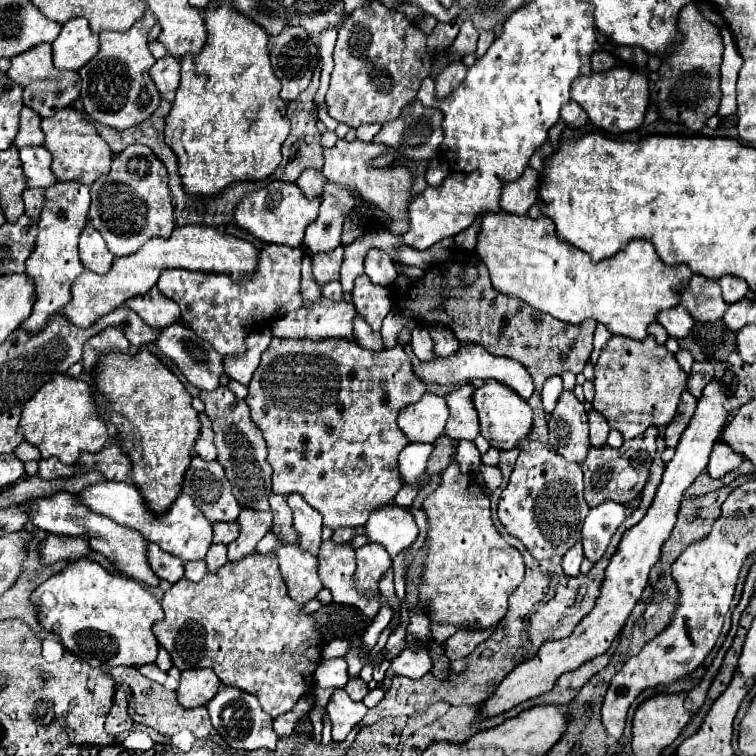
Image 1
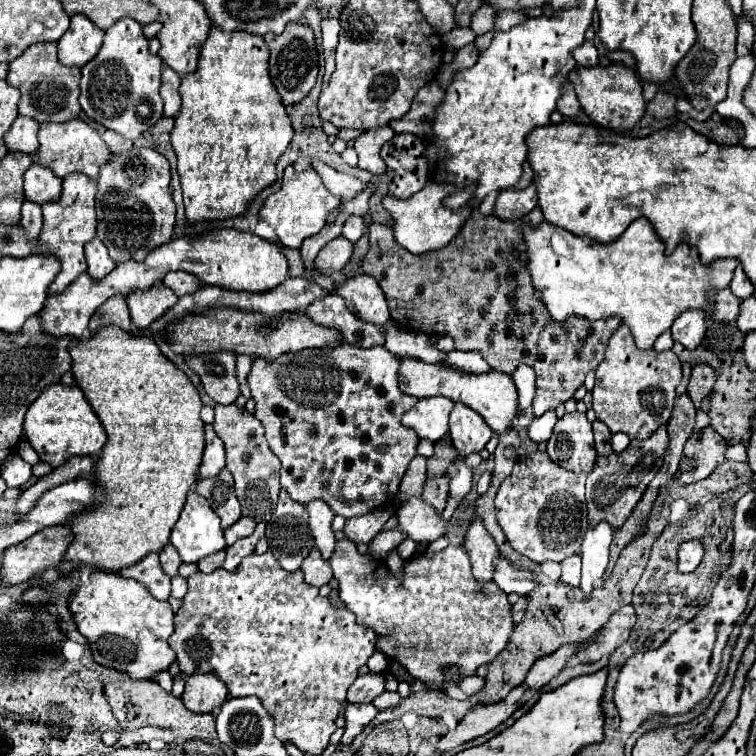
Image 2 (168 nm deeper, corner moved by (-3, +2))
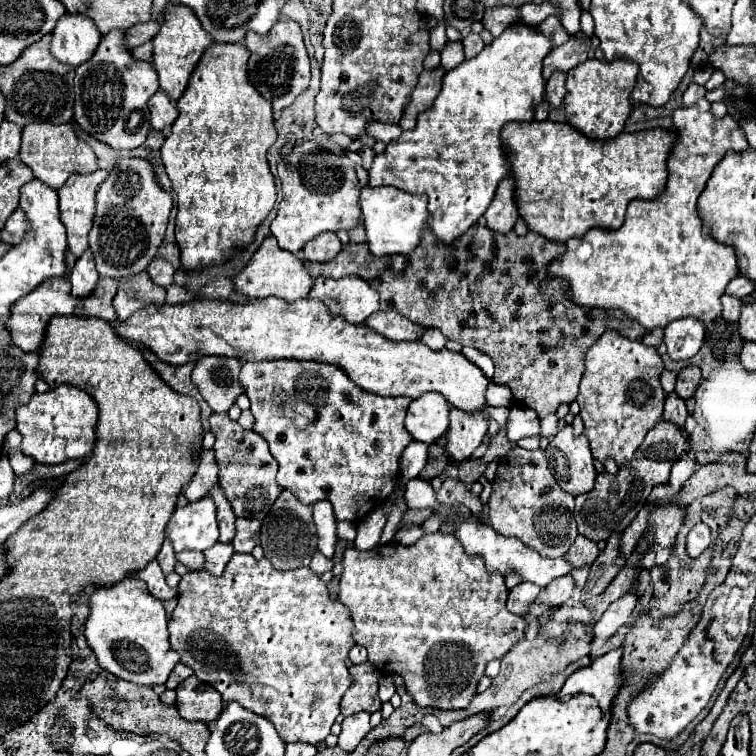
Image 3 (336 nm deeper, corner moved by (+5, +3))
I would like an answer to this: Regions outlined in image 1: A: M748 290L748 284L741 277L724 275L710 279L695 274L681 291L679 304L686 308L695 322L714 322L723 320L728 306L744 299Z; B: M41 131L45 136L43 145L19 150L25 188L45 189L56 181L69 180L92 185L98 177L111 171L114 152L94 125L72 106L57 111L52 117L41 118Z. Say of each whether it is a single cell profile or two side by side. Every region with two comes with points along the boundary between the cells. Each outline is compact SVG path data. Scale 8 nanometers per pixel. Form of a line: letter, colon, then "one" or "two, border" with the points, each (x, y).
A: two, border (719, 279), (722, 298), (729, 305)
B: two, border (43, 145), (51, 155), (49, 169), (57, 180)

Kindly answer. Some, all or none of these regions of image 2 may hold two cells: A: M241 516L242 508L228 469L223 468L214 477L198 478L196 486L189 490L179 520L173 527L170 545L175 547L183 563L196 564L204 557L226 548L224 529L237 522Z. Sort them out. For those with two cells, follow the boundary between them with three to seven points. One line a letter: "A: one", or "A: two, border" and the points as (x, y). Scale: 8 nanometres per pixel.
A: two, border (194, 488), (211, 505), (223, 529)

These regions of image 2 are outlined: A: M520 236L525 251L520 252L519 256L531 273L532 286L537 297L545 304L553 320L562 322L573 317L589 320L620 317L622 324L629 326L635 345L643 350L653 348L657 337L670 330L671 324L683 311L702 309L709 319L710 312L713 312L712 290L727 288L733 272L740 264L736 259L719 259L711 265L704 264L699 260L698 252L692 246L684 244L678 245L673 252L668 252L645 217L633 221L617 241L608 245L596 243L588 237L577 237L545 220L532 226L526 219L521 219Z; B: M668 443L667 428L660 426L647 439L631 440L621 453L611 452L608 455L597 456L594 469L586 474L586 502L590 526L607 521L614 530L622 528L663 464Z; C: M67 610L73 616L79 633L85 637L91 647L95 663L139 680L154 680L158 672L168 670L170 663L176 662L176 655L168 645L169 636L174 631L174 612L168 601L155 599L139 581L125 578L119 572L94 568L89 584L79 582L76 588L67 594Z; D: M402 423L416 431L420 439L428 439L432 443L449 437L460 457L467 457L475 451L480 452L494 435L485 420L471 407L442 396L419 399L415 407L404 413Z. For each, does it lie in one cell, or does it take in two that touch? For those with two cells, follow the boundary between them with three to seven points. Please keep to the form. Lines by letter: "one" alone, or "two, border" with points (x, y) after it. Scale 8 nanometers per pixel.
A: one
B: one
C: one
D: two, border (454, 402), (449, 413), (448, 436)

